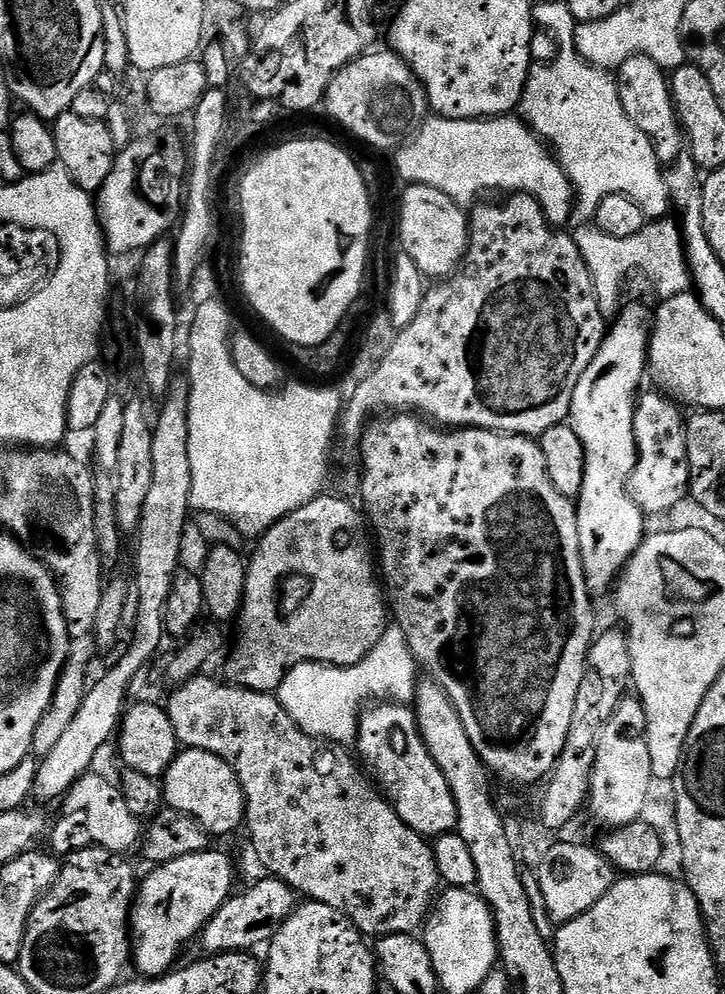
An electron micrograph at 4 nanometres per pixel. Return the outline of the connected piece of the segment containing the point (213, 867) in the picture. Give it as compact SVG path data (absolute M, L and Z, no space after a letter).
M216 851L174 858L174 862L153 867L152 873L139 881L130 913L130 928L135 939L136 936L140 939L140 949L134 952L134 964L140 967L141 977L165 976L173 971L184 943L195 941L210 917L233 895L232 860L226 853Z

